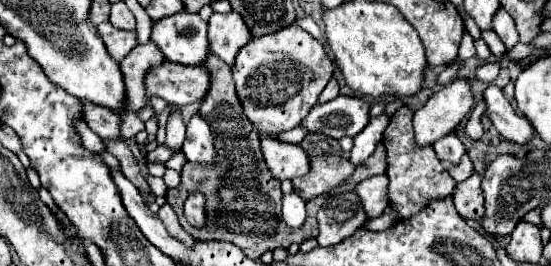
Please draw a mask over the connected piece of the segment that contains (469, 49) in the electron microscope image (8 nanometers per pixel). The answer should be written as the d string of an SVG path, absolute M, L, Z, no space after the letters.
M465 29L465 33L464 33L464 35L463 35L463 37L462 37L462 40L461 40L461 43L460 43L460 47L459 47L459 51L458 51L457 57L455 58L455 60L453 60L453 61L447 63L446 66L452 64L454 61L460 61L460 62L463 62L463 61L467 60L468 58L472 57L472 56L475 55L475 54L476 54L476 50L475 50L475 46L474 46L474 39L472 38L472 36L471 36L471 35L466 31L466 29Z

